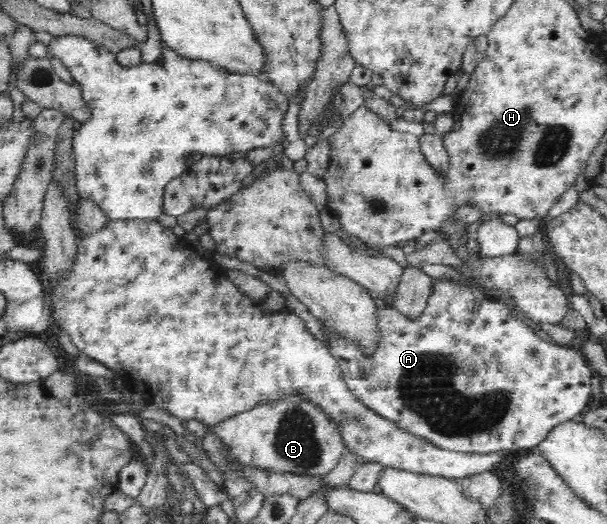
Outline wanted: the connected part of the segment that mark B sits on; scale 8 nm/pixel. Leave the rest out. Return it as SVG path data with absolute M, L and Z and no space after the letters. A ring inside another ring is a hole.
M298 391L256 404L256 408L236 413L212 427L214 427L214 433L229 448L229 453L236 464L266 474L310 476L311 478L324 476L338 464L346 450L338 421L332 419L328 412L320 407L320 404L316 404L310 397Z

